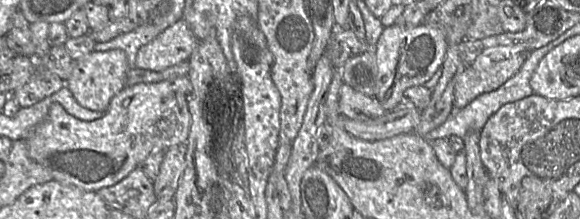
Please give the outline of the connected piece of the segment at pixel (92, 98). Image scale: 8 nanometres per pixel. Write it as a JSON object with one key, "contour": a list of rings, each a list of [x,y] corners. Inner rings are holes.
{"contour":[[[123,50],[105,52],[93,51],[90,54],[74,60],[74,66],[66,86],[82,107],[98,112],[106,112],[111,100],[126,87],[126,77],[129,64]]]}

